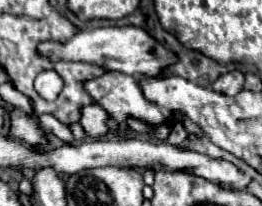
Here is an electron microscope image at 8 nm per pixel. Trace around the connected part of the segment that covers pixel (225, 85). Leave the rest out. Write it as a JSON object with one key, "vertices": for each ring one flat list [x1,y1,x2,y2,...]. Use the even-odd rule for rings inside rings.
{"vertices":[[231,71,231,73,221,75,213,83,213,89,223,95,237,95,243,89,243,81,245,81,245,75,241,71]]}

